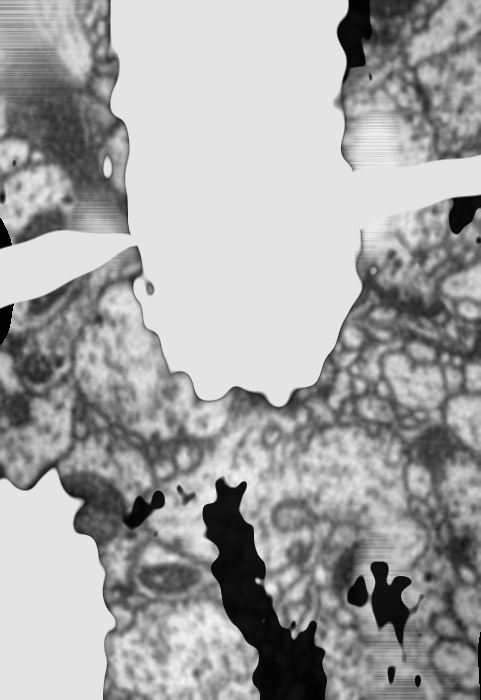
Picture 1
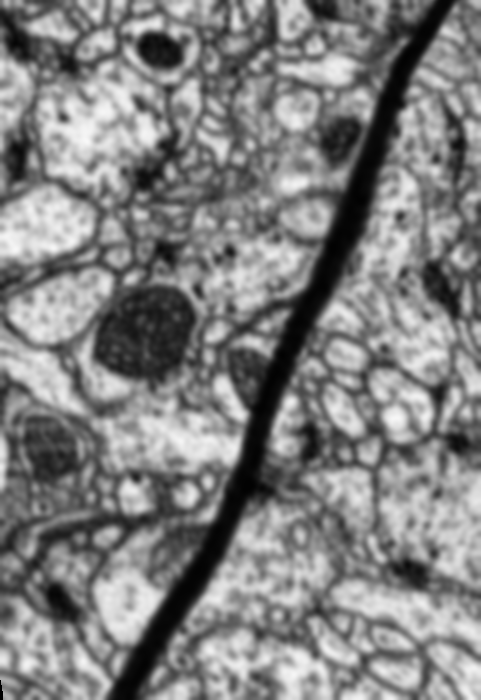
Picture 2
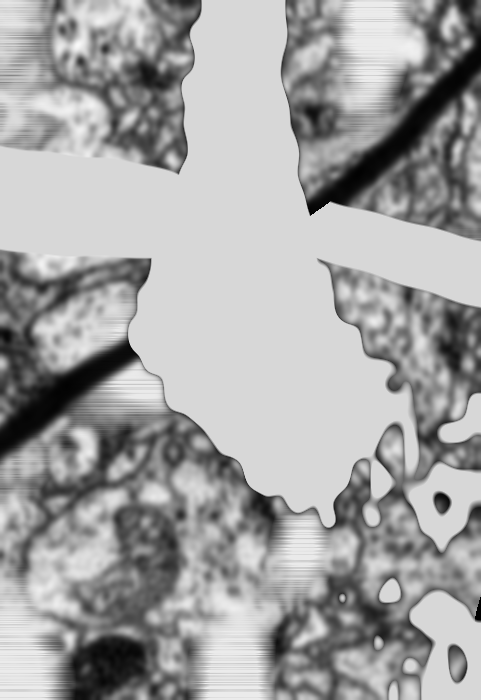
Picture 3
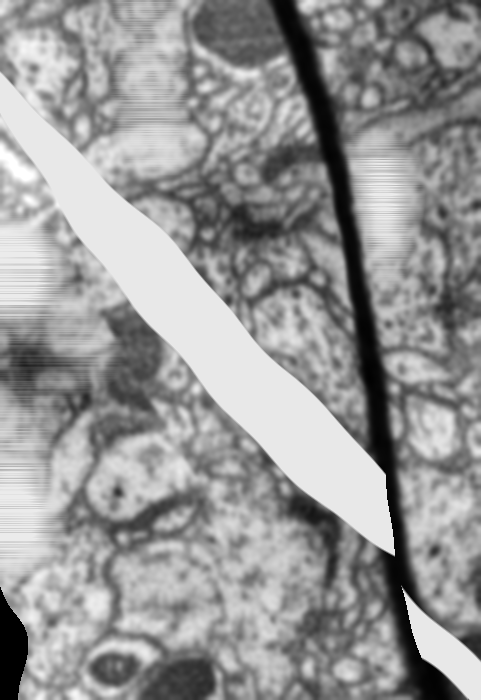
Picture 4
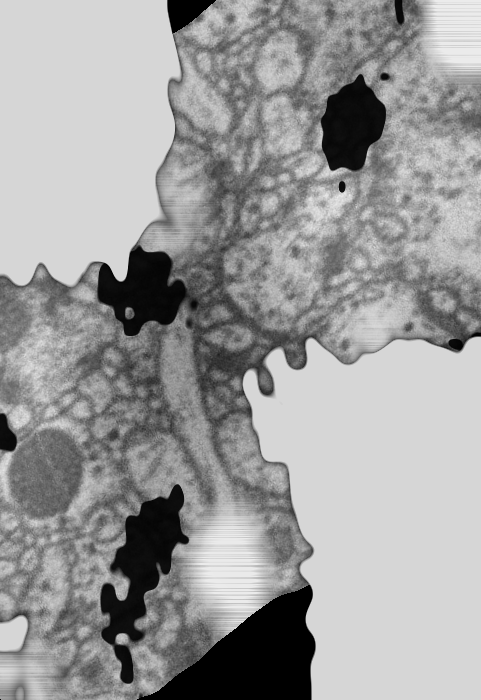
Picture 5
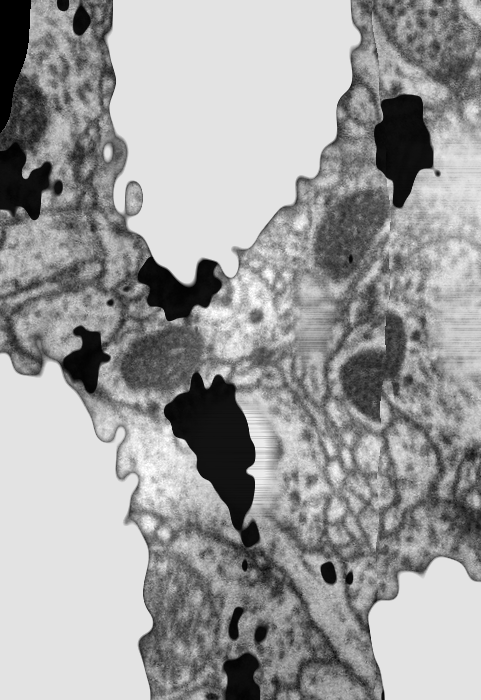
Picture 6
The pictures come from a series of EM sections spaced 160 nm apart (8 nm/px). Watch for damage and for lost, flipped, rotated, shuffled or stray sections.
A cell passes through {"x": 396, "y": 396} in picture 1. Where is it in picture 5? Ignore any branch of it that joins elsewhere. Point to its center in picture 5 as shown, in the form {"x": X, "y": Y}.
{"x": 286, "y": 120}

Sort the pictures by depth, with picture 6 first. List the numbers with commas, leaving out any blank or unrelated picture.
6, 2, 3, 4, 5, 1

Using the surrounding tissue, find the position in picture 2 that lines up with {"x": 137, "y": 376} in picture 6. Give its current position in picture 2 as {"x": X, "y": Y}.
{"x": 128, "y": 347}

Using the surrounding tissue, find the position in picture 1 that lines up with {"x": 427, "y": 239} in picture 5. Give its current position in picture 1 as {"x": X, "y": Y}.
{"x": 239, "y": 453}

